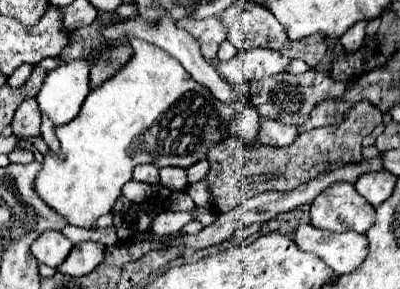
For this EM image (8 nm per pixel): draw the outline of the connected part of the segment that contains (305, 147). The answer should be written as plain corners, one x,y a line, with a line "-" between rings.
359,102
353,110
347,112
345,120
335,126
324,126
303,132
297,138
295,144
283,146
283,148
273,148
273,146
257,146
255,150
247,150
239,138
227,138
219,142
215,148
209,150
207,158
209,162
219,162
221,164
221,176
219,182
215,182
215,202
213,206
217,212
227,212
233,210
235,206
243,204
249,196
253,196
253,190
247,188
243,190
241,184
243,180
251,176
267,176
265,180
265,190
291,190
299,186
301,182
307,182
315,178
317,174
331,172
339,166
345,166
349,162
359,162
361,160
361,140
377,126
381,124
383,114
371,106
369,102

